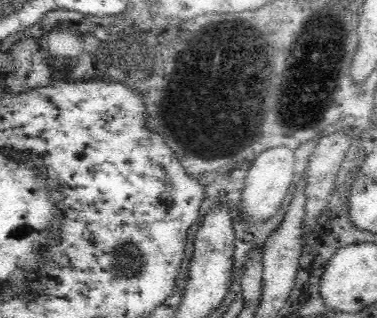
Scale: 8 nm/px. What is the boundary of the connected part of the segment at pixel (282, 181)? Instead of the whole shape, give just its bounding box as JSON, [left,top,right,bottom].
[242,146,294,223]

